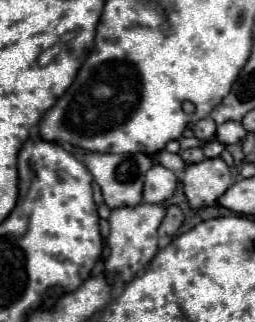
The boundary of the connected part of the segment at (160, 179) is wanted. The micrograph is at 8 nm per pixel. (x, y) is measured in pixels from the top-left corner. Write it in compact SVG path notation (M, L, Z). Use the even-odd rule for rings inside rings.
M161 164L153 166L145 176L145 188L143 188L143 202L147 204L161 204L167 198L173 196L177 188L177 176L163 168Z

